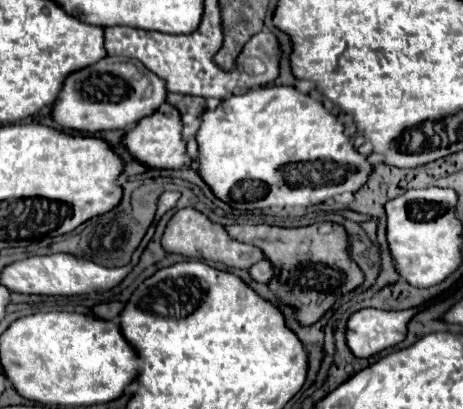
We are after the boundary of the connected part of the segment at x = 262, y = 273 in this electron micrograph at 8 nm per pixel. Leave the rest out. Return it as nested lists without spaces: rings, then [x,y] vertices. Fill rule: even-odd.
[[[260,260],[258,264],[254,264],[252,268],[248,268],[250,276],[256,280],[256,282],[262,282],[266,284],[270,278],[272,278],[272,264],[268,264],[268,260]]]

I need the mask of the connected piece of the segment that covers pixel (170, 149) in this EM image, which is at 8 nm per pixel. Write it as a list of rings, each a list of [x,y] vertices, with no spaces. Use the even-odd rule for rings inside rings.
[[[162,104],[154,114],[144,116],[142,120],[138,120],[138,124],[122,136],[122,144],[136,162],[140,162],[148,168],[158,168],[158,170],[180,168],[182,164],[190,162],[190,158],[186,156],[186,142],[182,140],[180,114],[170,104]]]

